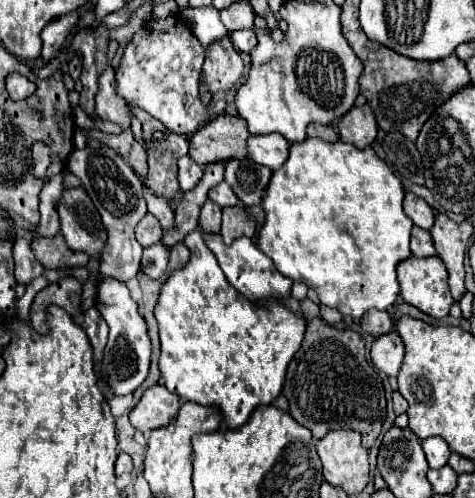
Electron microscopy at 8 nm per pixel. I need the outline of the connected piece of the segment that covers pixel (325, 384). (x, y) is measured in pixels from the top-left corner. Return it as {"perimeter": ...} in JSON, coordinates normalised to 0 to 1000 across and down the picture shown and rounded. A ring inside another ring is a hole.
{"perimeter":[[[642,598],[634,606],[638,631],[646,639],[646,667],[634,699],[604,739],[604,763],[596,775],[596,795],[608,803],[613,835],[642,859],[655,863],[663,884],[676,884],[697,863],[747,863],[764,876],[764,896],[781,900],[802,867],[802,851],[811,843],[811,783],[794,743],[768,719],[768,687],[739,659],[705,659],[672,639],[672,614]]]}

